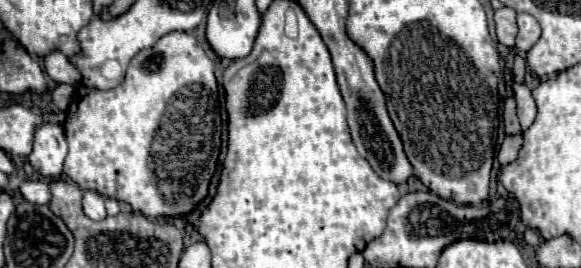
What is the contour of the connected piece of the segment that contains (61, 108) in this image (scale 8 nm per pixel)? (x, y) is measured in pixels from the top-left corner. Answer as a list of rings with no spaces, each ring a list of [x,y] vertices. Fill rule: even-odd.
[[[58,84],[54,90],[52,90],[52,102],[56,104],[58,112],[66,112],[68,104],[70,104],[70,96],[72,96],[74,88],[68,88],[67,85]]]

